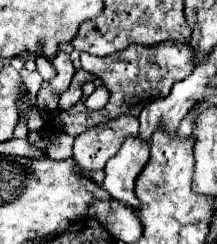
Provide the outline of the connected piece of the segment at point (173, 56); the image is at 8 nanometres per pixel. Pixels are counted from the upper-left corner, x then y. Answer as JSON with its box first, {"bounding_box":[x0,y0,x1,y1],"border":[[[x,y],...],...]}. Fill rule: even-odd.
{"bounding_box":[61,41,195,137],"border":[[[183,41],[183,45],[171,45],[171,43],[155,45],[155,47],[129,45],[127,49],[107,55],[107,57],[95,57],[89,53],[81,53],[81,67],[93,73],[95,77],[103,79],[103,85],[109,89],[111,99],[101,111],[87,111],[83,101],[73,105],[69,111],[61,111],[61,119],[65,121],[65,133],[69,133],[71,137],[77,137],[79,133],[99,123],[107,123],[109,119],[115,119],[121,113],[131,113],[139,117],[145,105],[149,105],[153,99],[167,97],[171,93],[171,87],[177,81],[193,73],[195,65],[191,65],[191,43]]]}

